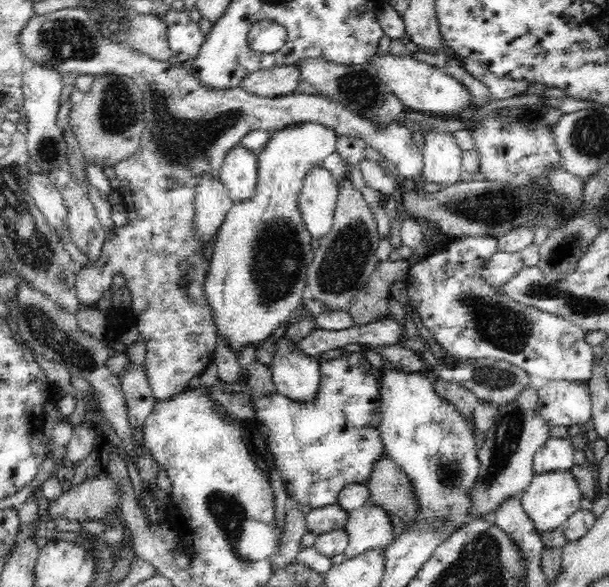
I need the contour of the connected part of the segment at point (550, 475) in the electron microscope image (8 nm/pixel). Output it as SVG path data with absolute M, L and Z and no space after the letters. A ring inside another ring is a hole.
M549 470L537 474L529 483L529 487L525 489L525 493L519 497L521 506L529 518L535 522L535 528L539 533L562 527L576 511L581 509L583 498L583 492L571 470Z

